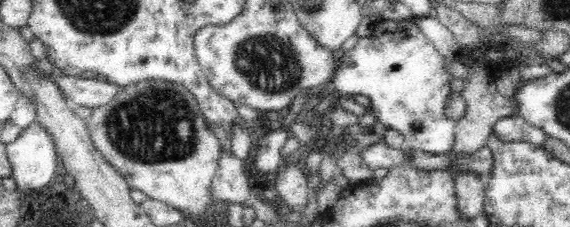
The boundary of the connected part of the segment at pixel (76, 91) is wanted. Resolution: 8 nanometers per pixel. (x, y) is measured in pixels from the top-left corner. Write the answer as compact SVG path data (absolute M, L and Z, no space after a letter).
M75 72L71 76L55 77L54 81L72 106L84 106L90 109L114 100L114 96L120 92L121 88L108 81L81 78Z

